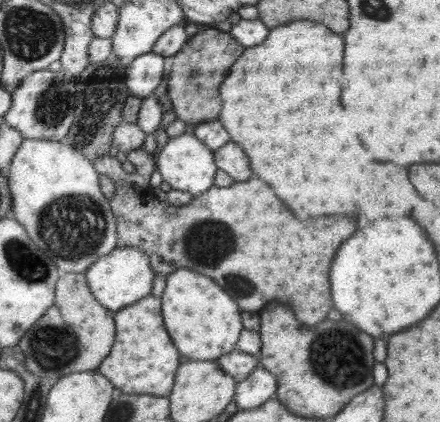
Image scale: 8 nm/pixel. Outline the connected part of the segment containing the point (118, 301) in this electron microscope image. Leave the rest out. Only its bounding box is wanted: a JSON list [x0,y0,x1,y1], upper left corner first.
[84,247,155,312]

